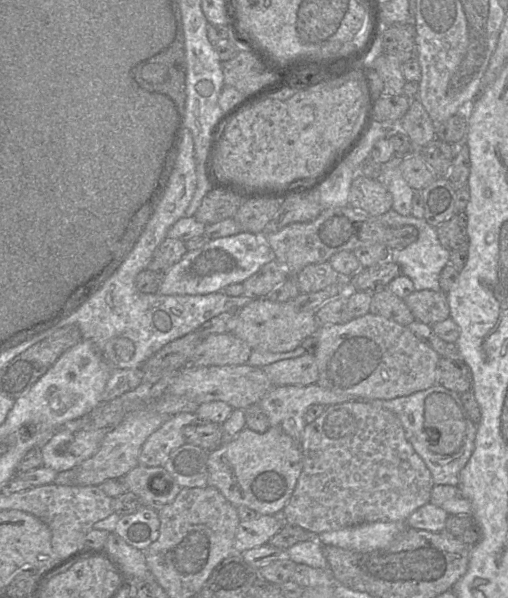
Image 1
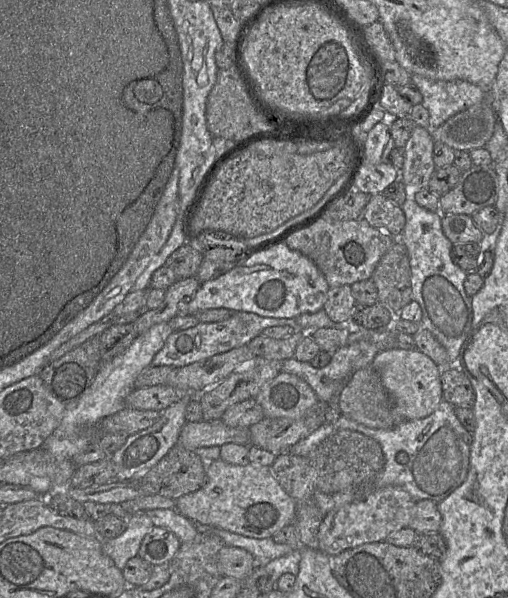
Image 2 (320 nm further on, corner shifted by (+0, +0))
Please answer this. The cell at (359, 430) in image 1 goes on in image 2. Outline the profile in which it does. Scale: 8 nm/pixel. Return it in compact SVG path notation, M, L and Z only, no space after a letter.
M389 485L364 498L335 507L321 520L317 534L318 550L328 556L335 556L362 544L384 541L390 533L409 526L415 503L406 490Z

